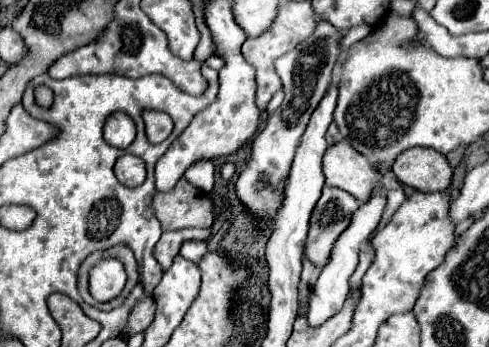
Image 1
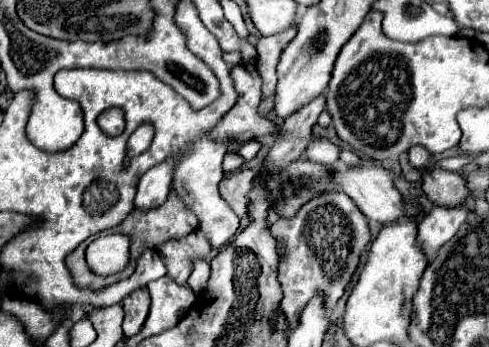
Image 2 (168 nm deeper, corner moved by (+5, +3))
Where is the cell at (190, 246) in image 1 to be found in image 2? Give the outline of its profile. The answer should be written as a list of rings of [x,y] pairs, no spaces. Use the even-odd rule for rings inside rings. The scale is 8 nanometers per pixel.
[[[197,259],[193,263],[193,273],[189,277],[189,287],[195,291],[195,293],[201,293],[205,287],[207,287],[207,281],[209,281],[209,263],[205,259]]]

